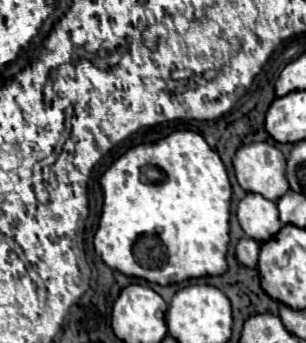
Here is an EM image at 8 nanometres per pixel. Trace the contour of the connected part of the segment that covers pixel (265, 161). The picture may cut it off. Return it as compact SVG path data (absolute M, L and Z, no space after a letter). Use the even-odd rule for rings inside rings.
M249 143L237 149L233 167L239 185L253 193L265 195L265 199L277 201L289 183L285 179L285 155L269 143Z

